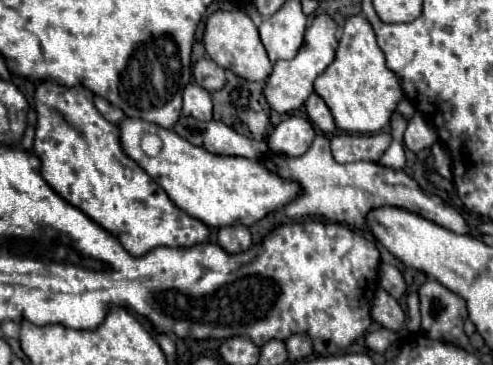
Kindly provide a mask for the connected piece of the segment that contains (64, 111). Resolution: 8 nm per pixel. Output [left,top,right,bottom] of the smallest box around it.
[33,82,209,256]

